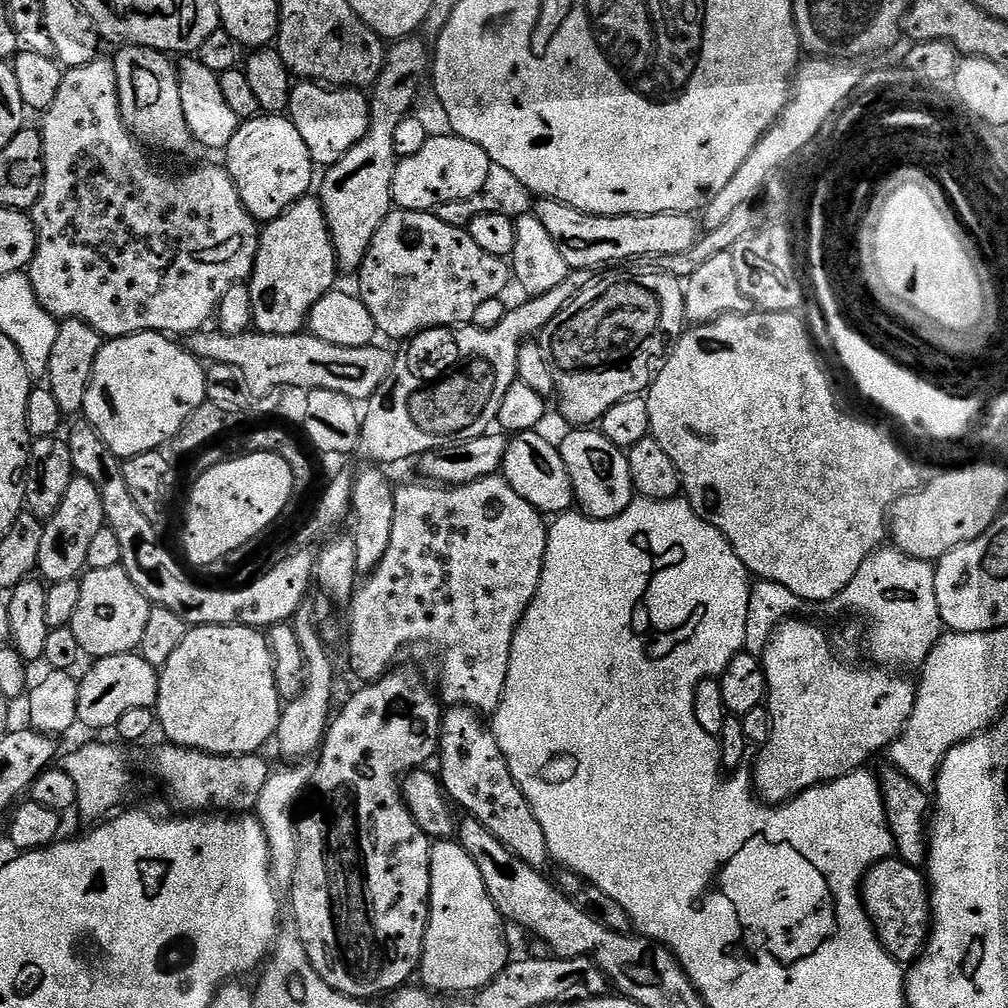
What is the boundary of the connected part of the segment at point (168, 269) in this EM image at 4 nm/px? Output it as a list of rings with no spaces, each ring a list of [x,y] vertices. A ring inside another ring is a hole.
[[[97,58],[86,62],[86,66],[69,68],[62,78],[58,98],[42,114],[44,124],[39,125],[40,137],[44,143],[44,185],[36,205],[30,209],[32,224],[36,227],[36,253],[26,271],[38,294],[38,302],[57,321],[81,320],[94,329],[101,338],[133,336],[136,332],[162,332],[176,338],[184,338],[205,327],[207,320],[216,315],[222,302],[222,294],[230,286],[245,283],[252,275],[252,267],[260,245],[261,225],[242,206],[242,198],[230,178],[227,167],[216,164],[200,164],[185,172],[160,172],[160,168],[148,157],[149,149],[140,143],[127,128],[119,109],[118,82],[115,66],[111,59]]]

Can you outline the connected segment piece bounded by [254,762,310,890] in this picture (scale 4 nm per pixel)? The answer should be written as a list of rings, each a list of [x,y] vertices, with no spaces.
[[[300,762],[293,763],[292,768],[280,768],[269,775],[264,784],[262,794],[258,798],[254,815],[264,828],[268,839],[268,859],[272,870],[272,883],[277,889],[291,889],[294,870],[298,862],[298,834],[296,833],[296,818],[294,809],[303,797],[305,788],[308,787],[309,769]]]

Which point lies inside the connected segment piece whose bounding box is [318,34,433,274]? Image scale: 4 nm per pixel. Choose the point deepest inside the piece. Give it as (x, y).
(356, 195)

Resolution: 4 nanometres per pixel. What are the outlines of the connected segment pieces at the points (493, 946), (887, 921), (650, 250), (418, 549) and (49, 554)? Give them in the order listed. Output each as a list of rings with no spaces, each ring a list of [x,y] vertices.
[[[455,839],[433,843],[430,854],[430,898],[424,953],[418,969],[423,987],[437,994],[467,994],[486,986],[508,964],[505,921],[482,882],[474,858]]]
[[[899,858],[880,860],[864,873],[860,898],[882,946],[902,966],[915,964],[930,931],[932,901],[925,873]]]
[[[540,198],[535,202],[535,216],[540,219],[542,226],[546,226],[550,238],[554,238],[558,250],[562,250],[562,258],[566,258],[569,269],[572,270],[599,270],[603,264],[616,266],[619,265],[616,264],[619,260],[636,260],[639,256],[651,258],[662,254],[682,254],[693,248],[702,235],[697,217],[686,212],[663,212],[641,216],[595,216],[560,200]]]
[[[503,475],[487,476],[481,480],[475,480],[469,484],[455,486],[441,486],[435,482],[423,482],[424,484],[408,484],[405,488],[397,487],[394,498],[394,531],[390,534],[390,546],[386,550],[386,558],[376,567],[374,572],[367,573],[368,580],[359,585],[352,596],[352,603],[347,605],[348,612],[348,660],[352,663],[352,672],[360,679],[360,682],[379,680],[387,674],[397,663],[403,648],[411,644],[425,644],[436,655],[436,664],[440,667],[440,688],[438,684],[438,696],[445,705],[463,706],[475,708],[481,714],[491,714],[498,710],[502,702],[502,694],[506,690],[506,674],[510,670],[510,650],[514,642],[516,627],[526,614],[530,602],[535,598],[536,591],[542,578],[542,566],[546,558],[546,546],[548,545],[548,524],[542,513],[514,486],[504,481]]]
[[[73,475],[70,487],[66,490],[66,498],[62,498],[62,506],[58,506],[56,513],[44,524],[42,546],[38,549],[36,563],[39,575],[53,584],[77,579],[88,568],[86,554],[90,551],[94,534],[104,527],[106,521],[102,498],[94,482],[90,482],[90,478]]]

